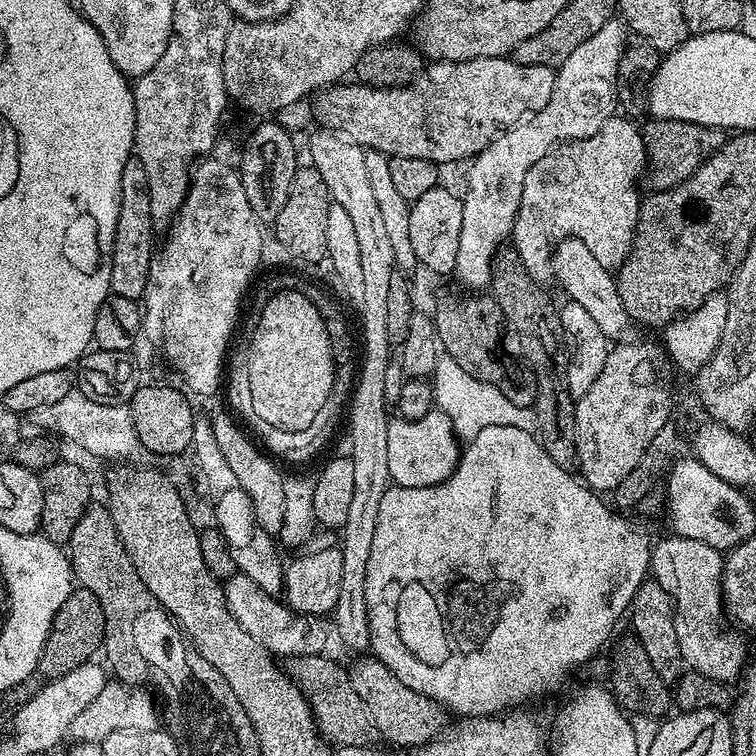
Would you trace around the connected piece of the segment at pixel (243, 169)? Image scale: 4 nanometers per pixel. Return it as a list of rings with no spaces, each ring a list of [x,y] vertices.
[[[268,118],[253,130],[244,144],[238,171],[242,178],[242,190],[250,198],[254,214],[262,222],[275,222],[282,206],[286,206],[286,194],[290,194],[290,182],[298,167],[293,133],[288,132],[275,119]]]

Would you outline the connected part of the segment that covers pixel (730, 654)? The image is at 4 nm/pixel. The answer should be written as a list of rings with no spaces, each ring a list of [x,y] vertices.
[[[672,534],[665,540],[652,544],[652,563],[650,565],[651,579],[657,580],[670,594],[674,606],[674,630],[678,633],[678,646],[682,646],[682,658],[689,669],[704,674],[707,678],[723,682],[734,682],[741,679],[741,675],[749,659],[748,648],[740,636],[727,632],[720,623],[726,620],[726,605],[722,585],[724,582],[724,556],[721,549],[710,546],[701,540],[690,538],[686,534]]]

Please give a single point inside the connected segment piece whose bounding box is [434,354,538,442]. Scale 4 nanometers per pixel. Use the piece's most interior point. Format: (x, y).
(471, 405)

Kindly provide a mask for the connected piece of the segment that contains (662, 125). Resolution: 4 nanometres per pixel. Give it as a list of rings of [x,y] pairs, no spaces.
[[[653,118],[642,124],[644,156],[648,160],[648,184],[652,192],[665,192],[683,180],[695,176],[704,163],[723,146],[725,129],[707,128],[694,122],[668,121]]]

